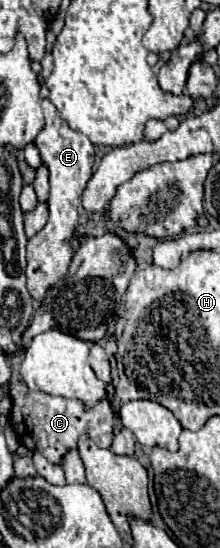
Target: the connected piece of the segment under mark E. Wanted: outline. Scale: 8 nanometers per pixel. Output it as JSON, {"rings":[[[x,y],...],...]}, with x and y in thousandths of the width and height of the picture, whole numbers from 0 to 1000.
{"rings":[[[195,181],[195,206],[205,206],[205,232],[168,246],[159,265],[186,279],[195,301],[223,312],[223,338],[232,338],[214,367],[223,400],[214,411],[123,443],[123,495],[114,495],[123,527],[141,542],[168,549],[195,549],[214,524],[232,524],[232,516],[259,516],[305,498],[314,480],[332,473],[332,451],[314,447],[314,440],[341,432],[368,349],[423,316],[423,279],[432,279],[423,261],[395,254],[395,246],[332,239],[223,181]]]}

